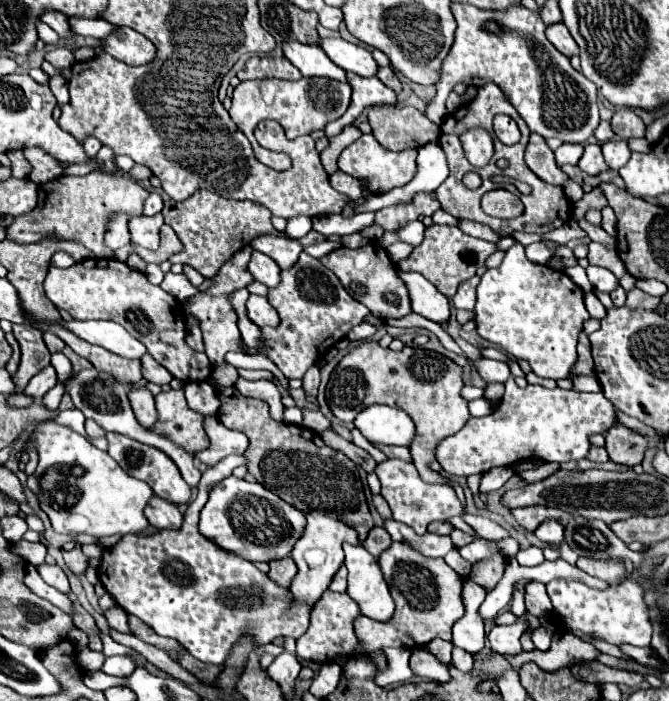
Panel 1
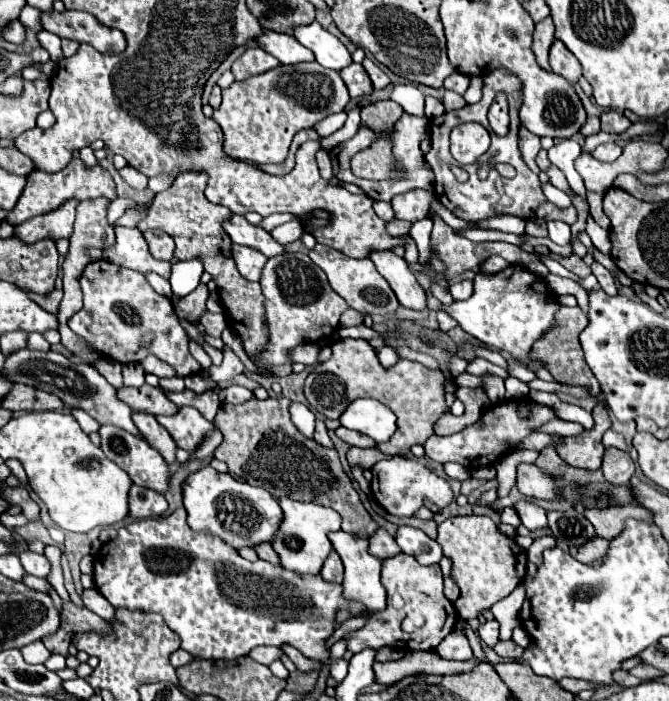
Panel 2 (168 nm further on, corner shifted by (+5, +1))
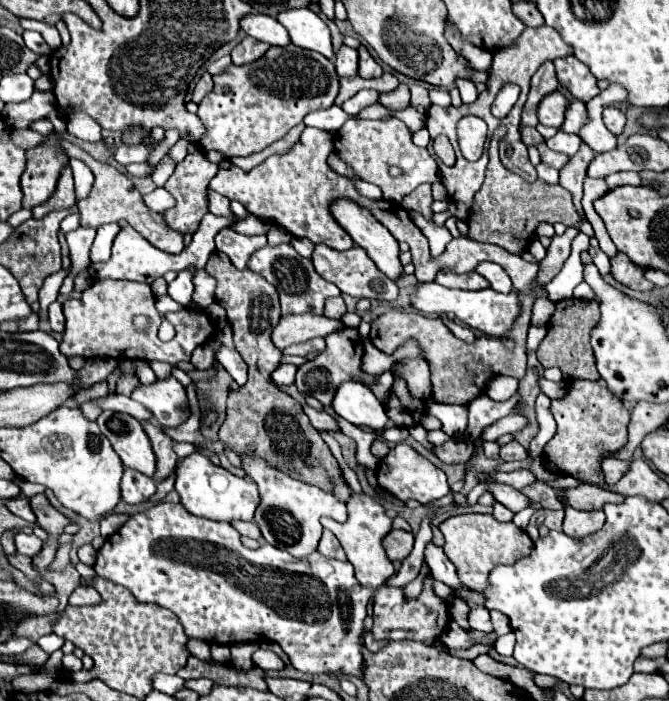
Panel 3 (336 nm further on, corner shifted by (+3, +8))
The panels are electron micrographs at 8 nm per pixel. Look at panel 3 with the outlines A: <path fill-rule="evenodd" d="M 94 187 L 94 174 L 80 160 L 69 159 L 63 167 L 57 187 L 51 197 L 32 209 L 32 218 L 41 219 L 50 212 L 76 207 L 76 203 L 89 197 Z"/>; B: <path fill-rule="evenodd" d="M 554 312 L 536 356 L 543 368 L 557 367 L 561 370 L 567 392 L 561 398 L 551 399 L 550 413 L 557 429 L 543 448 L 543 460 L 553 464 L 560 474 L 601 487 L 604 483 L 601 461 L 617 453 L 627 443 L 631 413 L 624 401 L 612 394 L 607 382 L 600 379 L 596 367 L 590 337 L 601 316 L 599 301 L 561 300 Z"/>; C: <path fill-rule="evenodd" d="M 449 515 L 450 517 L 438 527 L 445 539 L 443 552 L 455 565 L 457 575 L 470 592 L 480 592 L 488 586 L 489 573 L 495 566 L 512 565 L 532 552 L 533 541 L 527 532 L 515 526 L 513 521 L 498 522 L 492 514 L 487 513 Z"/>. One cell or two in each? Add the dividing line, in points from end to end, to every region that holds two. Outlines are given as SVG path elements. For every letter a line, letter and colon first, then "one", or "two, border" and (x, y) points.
A: two, border (68, 165), (72, 171), (76, 202)
B: two, border (599, 379), (570, 378), (566, 381)
C: one

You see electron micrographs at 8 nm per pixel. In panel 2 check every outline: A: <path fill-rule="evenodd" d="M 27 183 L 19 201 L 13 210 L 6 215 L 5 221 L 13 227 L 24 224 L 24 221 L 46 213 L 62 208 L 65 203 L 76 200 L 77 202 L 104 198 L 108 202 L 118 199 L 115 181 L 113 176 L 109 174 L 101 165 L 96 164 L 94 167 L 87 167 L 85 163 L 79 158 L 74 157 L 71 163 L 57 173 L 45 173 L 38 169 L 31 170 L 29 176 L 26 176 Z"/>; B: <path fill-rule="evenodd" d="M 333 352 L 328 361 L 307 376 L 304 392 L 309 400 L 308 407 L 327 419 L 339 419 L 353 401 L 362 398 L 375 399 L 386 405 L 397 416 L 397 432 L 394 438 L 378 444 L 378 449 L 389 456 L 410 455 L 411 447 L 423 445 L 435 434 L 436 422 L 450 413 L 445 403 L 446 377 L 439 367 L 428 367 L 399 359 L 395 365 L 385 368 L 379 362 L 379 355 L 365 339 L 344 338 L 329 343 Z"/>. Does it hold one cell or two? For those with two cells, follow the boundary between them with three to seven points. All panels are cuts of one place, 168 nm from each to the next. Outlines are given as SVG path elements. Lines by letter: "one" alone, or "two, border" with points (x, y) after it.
A: one
B: one

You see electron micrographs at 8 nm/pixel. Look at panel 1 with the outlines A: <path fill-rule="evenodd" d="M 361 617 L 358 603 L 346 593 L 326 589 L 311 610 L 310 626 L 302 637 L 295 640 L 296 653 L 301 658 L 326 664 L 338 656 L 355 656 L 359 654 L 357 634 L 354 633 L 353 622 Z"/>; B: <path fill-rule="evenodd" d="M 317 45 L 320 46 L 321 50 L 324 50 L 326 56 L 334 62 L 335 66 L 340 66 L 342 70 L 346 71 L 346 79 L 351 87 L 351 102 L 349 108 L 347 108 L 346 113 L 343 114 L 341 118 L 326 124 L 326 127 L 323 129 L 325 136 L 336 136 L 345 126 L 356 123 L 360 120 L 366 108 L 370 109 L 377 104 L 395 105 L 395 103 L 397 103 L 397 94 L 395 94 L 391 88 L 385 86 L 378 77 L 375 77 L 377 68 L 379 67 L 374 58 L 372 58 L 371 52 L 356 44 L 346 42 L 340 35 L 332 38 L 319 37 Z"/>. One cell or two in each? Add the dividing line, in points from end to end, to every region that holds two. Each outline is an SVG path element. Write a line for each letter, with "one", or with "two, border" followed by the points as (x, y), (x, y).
A: one
B: two, border (346, 71), (349, 70), (359, 75), (374, 77)

